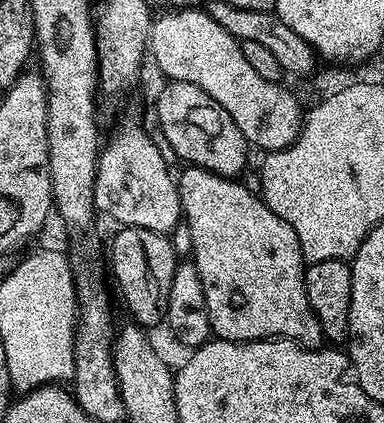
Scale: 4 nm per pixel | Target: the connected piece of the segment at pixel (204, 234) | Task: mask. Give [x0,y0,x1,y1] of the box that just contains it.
[178,167,326,349]

